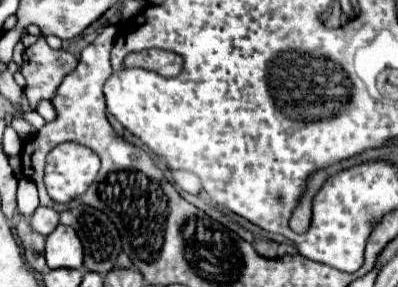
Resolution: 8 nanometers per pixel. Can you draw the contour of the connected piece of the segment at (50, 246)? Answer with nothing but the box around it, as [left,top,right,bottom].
[46,225,82,269]

